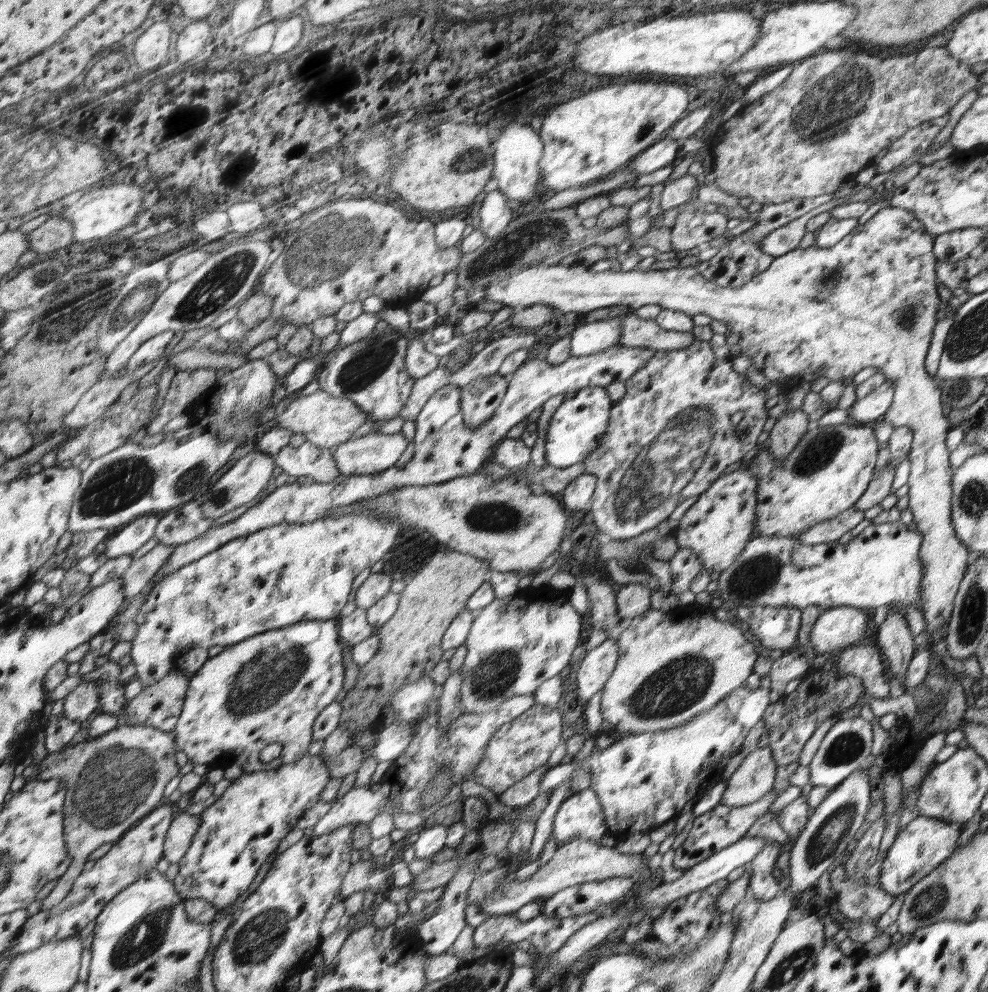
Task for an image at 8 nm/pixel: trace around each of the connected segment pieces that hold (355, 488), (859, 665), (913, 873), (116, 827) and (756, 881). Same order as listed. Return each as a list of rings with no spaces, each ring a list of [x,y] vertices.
[[[611,346],[602,352],[586,356],[570,357],[568,360],[554,366],[544,358],[534,358],[524,362],[510,376],[507,392],[494,414],[479,427],[473,430],[465,424],[459,412],[458,396],[460,388],[452,383],[440,388],[434,396],[422,407],[415,420],[416,432],[413,438],[415,444],[413,458],[403,467],[400,465],[386,471],[368,475],[340,475],[332,482],[307,481],[306,483],[284,484],[260,500],[258,506],[250,507],[240,517],[212,528],[208,534],[190,542],[178,545],[176,552],[164,564],[151,584],[157,584],[167,576],[178,572],[185,566],[196,562],[205,556],[213,554],[228,543],[253,535],[282,523],[311,523],[322,519],[333,508],[348,506],[358,501],[372,500],[384,495],[393,488],[404,486],[424,486],[448,482],[458,477],[476,473],[484,464],[492,448],[506,439],[506,433],[522,422],[536,408],[544,406],[549,398],[565,394],[567,391],[581,390],[587,387],[606,387],[608,384],[628,381],[644,367],[656,350],[651,348],[626,348]]]
[[[874,644],[844,649],[838,660],[837,675],[843,677],[853,674],[862,679],[865,692],[874,698],[890,697],[889,675],[886,675],[882,666],[883,659],[880,647],[875,647]]]
[[[918,815],[913,822],[903,828],[902,832],[898,832],[894,843],[882,857],[880,867],[882,875],[878,886],[895,896],[907,892],[952,855],[961,832],[962,828],[958,823],[947,823],[940,819]]]
[[[120,723],[107,734],[80,746],[69,747],[64,754],[72,754],[70,758],[39,774],[41,781],[62,779],[68,785],[64,810],[65,831],[70,857],[74,859],[69,871],[42,901],[41,910],[57,907],[68,898],[93,852],[108,842],[118,842],[142,819],[165,803],[166,786],[180,774],[177,752],[180,750],[175,732],[149,725],[128,726]]]
[[[778,842],[764,846],[760,854],[754,856],[749,863],[748,870],[751,872],[748,893],[751,898],[767,901],[773,899],[780,891],[779,881],[773,877],[773,868],[777,863],[778,856],[785,848]]]

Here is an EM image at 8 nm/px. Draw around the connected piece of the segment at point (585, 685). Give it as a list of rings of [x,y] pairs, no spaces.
[[[607,638],[584,655],[576,678],[578,698],[582,702],[589,701],[608,682],[618,662],[618,649],[616,641]]]

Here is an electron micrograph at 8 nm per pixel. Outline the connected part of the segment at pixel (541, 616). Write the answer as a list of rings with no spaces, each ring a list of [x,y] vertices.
[[[549,583],[540,587],[524,587],[516,594],[495,598],[474,614],[468,636],[464,641],[467,655],[461,666],[463,676],[460,700],[465,712],[482,715],[513,696],[532,695],[545,680],[559,675],[570,664],[580,636],[580,614],[570,604],[573,589],[553,589]]]

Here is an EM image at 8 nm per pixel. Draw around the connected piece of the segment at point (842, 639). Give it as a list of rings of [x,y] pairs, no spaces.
[[[832,607],[821,610],[810,630],[810,644],[817,654],[850,646],[866,638],[866,609]]]

